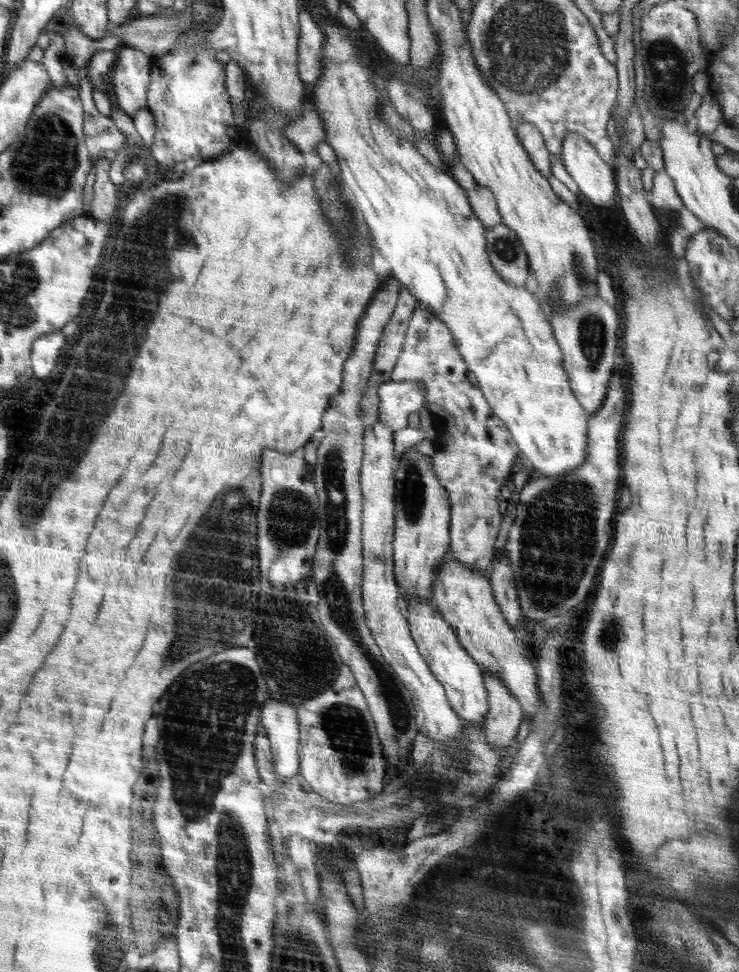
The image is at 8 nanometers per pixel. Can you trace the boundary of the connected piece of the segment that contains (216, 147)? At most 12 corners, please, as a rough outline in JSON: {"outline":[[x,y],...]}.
{"outline":[[207,32],[152,58],[150,149],[174,167],[218,158],[237,131]]}

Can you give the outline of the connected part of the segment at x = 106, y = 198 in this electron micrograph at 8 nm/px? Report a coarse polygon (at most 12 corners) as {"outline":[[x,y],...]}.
{"outline":[[102,156],[87,214],[110,220],[116,210],[116,188],[108,172],[112,163]]}

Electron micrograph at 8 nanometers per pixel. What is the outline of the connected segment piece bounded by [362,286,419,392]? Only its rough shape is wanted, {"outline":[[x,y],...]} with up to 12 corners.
{"outline":[[402,286],[362,392],[391,381],[418,300]]}

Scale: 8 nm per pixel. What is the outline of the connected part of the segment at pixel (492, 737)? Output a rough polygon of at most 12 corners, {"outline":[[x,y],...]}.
{"outline":[[482,670],[488,693],[486,742],[508,750],[522,708],[494,672]]}

